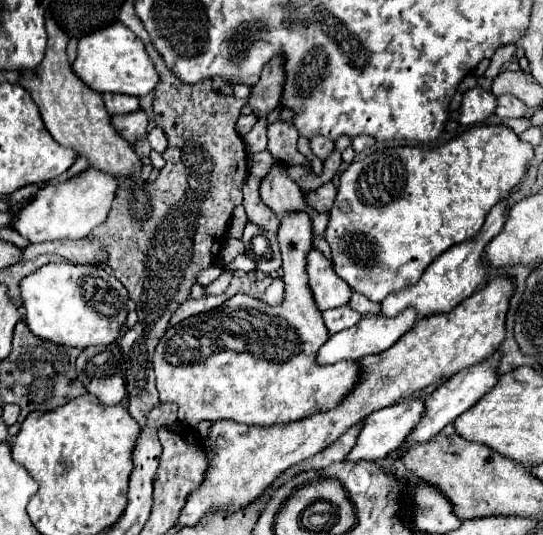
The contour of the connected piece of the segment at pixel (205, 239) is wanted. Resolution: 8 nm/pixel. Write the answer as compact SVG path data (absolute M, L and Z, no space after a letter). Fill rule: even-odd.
M153 45L145 47L151 61L155 63L155 69L159 73L159 83L155 87L155 101L153 101L153 111L155 111L155 123L167 133L169 145L163 151L165 167L161 169L161 175L155 181L145 183L145 191L149 195L149 209L151 215L147 215L145 221L137 221L133 213L133 191L129 179L121 181L117 189L117 197L113 199L113 207L109 211L109 217L105 223L95 227L87 237L79 241L55 241L55 243L41 243L41 245L29 245L25 247L23 259L33 259L41 253L57 253L65 257L71 263L87 263L87 265L105 265L113 271L113 275L125 285L129 291L129 297L137 305L139 321L135 327L125 331L121 337L119 345L123 351L123 357L127 359L127 371L125 371L125 381L127 381L127 393L129 393L129 413L131 417L143 427L145 425L145 413L159 403L159 395L155 389L155 373L151 365L153 351L159 343L159 339L167 331L167 323L171 315L177 311L177 307L189 299L189 291L195 285L195 277L201 269L211 267L225 243L225 231L227 223L231 219L231 213L237 205L241 205L241 189L247 179L247 151L243 145L243 139L235 131L235 123L241 115L241 107L247 103L247 99L235 99L233 95L223 95L215 93L211 89L211 81L203 79L201 83L185 83L173 75L173 71L165 65L161 55Z

